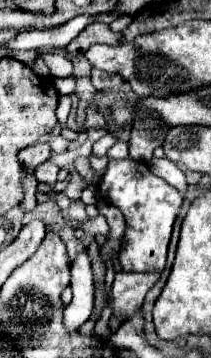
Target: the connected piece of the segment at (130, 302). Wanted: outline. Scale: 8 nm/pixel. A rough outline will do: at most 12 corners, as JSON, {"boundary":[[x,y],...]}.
{"boundary":[[117,272],[111,286],[113,314],[135,314],[159,274]]}

